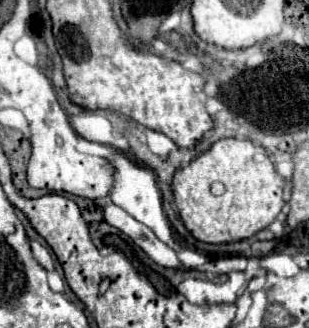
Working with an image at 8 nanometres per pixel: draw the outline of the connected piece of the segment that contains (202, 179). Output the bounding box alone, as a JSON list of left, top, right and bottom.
[172,141,284,243]

